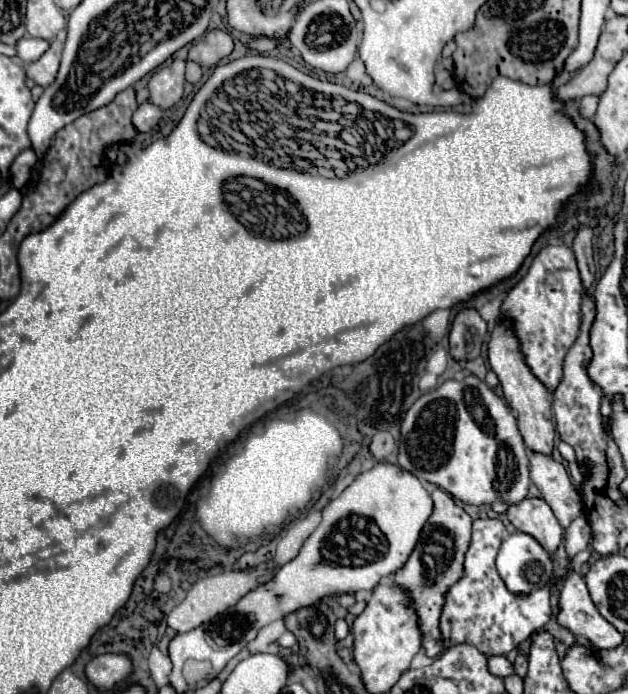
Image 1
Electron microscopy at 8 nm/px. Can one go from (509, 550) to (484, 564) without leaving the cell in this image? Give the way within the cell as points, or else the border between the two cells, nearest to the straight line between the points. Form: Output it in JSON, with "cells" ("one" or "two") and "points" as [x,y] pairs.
{"cells":"two","points":[[509,532],[503,538],[495,560],[498,573],[504,580],[506,587],[510,591],[519,594],[528,594],[537,588],[544,587],[553,579]]}

